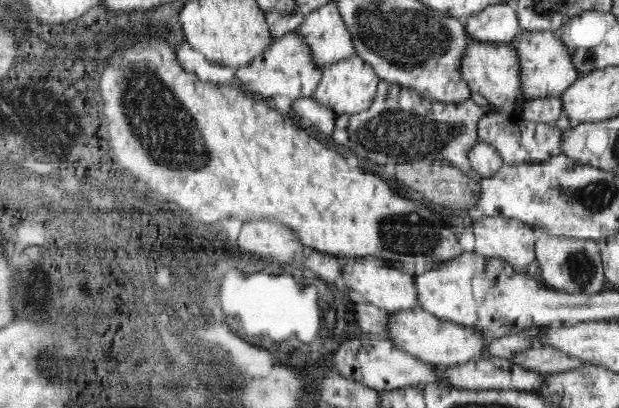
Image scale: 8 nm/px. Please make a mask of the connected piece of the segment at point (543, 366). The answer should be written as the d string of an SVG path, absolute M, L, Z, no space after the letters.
M530 348L525 352L516 354L509 358L513 365L528 369L528 372L541 374L560 373L570 369L580 368L588 363L576 361L576 359L565 357L565 354L556 353L552 349Z

